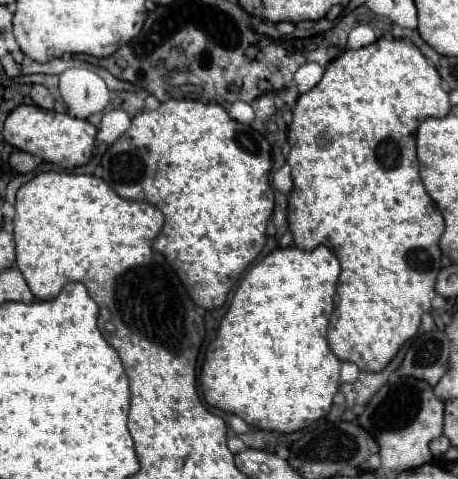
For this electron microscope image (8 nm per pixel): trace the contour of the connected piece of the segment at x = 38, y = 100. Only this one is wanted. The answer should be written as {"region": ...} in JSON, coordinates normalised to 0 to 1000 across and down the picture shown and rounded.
{"region":[[[76,175],[72,184],[68,184],[68,205],[72,205],[72,213],[81,217],[81,221],[90,221],[90,225],[98,225],[98,230],[111,230],[116,225],[116,200],[107,196],[107,188],[98,184],[98,180],[90,180],[90,175]]]}

